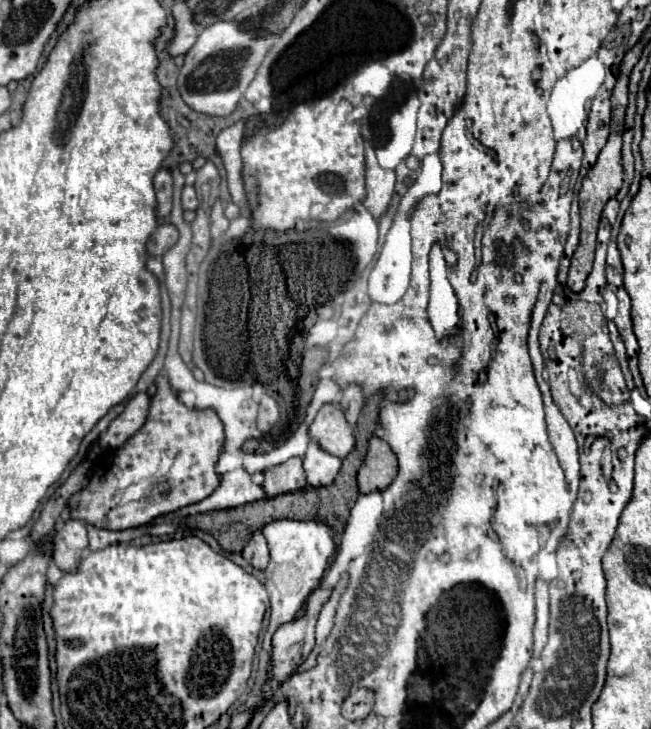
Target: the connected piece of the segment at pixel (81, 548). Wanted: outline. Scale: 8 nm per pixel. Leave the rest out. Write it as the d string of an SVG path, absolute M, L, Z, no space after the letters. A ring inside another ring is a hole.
M68 520L60 530L54 532L54 554L52 560L62 572L76 572L82 556L88 550L86 524L80 520Z

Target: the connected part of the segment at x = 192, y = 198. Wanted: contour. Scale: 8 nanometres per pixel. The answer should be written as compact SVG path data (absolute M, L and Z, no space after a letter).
M184 186L184 192L182 192L182 206L186 208L186 210L198 210L198 206L200 206L200 202L198 202L198 198L196 198L196 190L194 190L194 186Z

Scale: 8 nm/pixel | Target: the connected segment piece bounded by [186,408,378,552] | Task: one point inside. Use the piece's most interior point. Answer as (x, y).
(232, 528)

